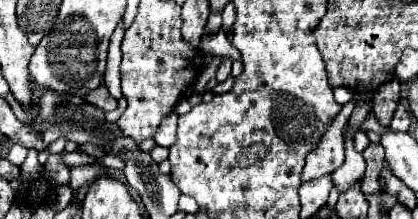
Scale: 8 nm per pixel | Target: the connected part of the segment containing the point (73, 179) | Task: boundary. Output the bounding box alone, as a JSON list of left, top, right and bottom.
[68,164,104,192]

